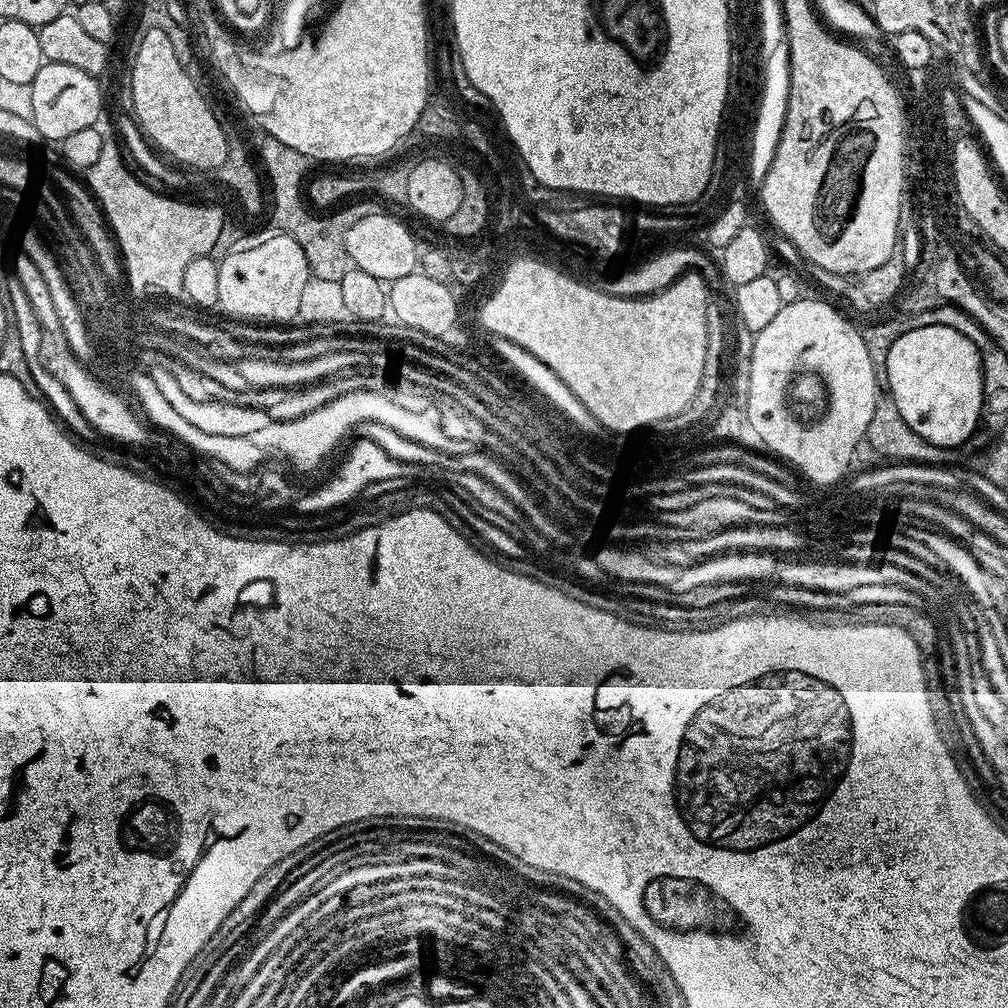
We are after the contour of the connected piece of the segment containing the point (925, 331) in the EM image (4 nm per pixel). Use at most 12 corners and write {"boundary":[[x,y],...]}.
{"boundary":[[958,330],[895,337],[886,388],[936,447],[973,439],[981,353]]}

